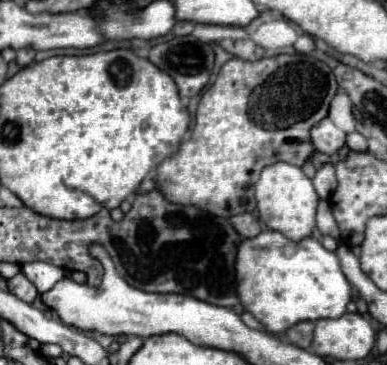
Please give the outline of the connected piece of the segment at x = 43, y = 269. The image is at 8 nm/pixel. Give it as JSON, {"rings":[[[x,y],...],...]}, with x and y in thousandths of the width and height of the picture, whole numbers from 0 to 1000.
{"rings":[[[78,718],[57,723],[57,745],[72,756],[72,767],[103,795],[103,805],[124,800],[150,767],[171,756],[171,745],[150,729],[134,729],[124,718]]]}

